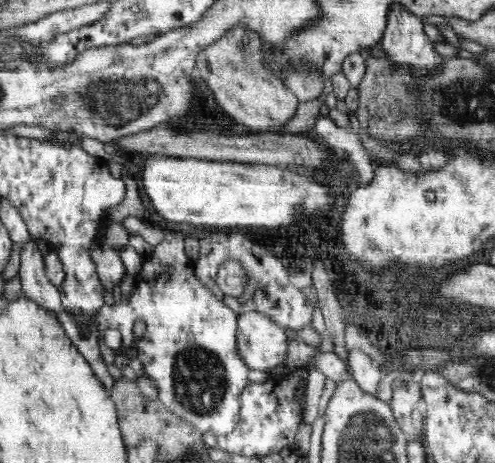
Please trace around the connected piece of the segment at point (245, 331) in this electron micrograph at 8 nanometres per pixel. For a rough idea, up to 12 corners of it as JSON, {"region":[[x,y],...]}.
{"region":[[258,311],[238,314],[246,366],[284,363],[285,328]]}

